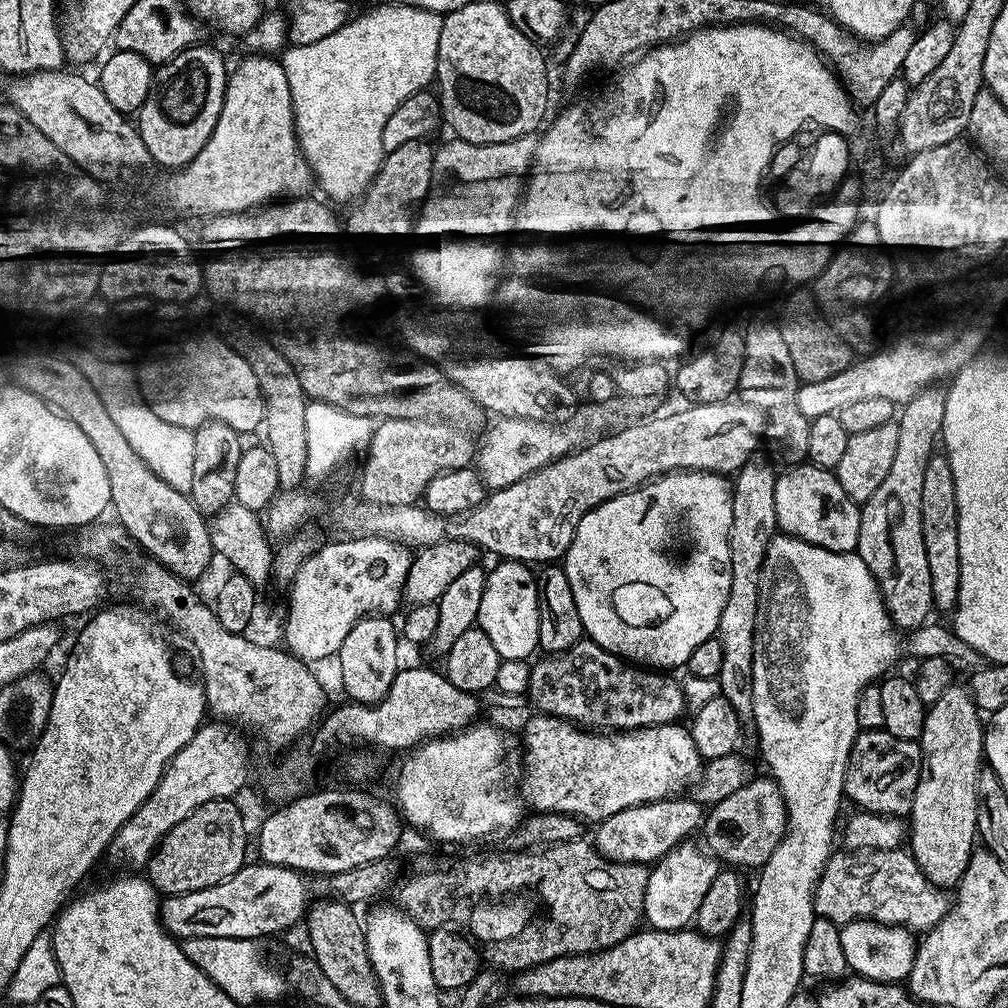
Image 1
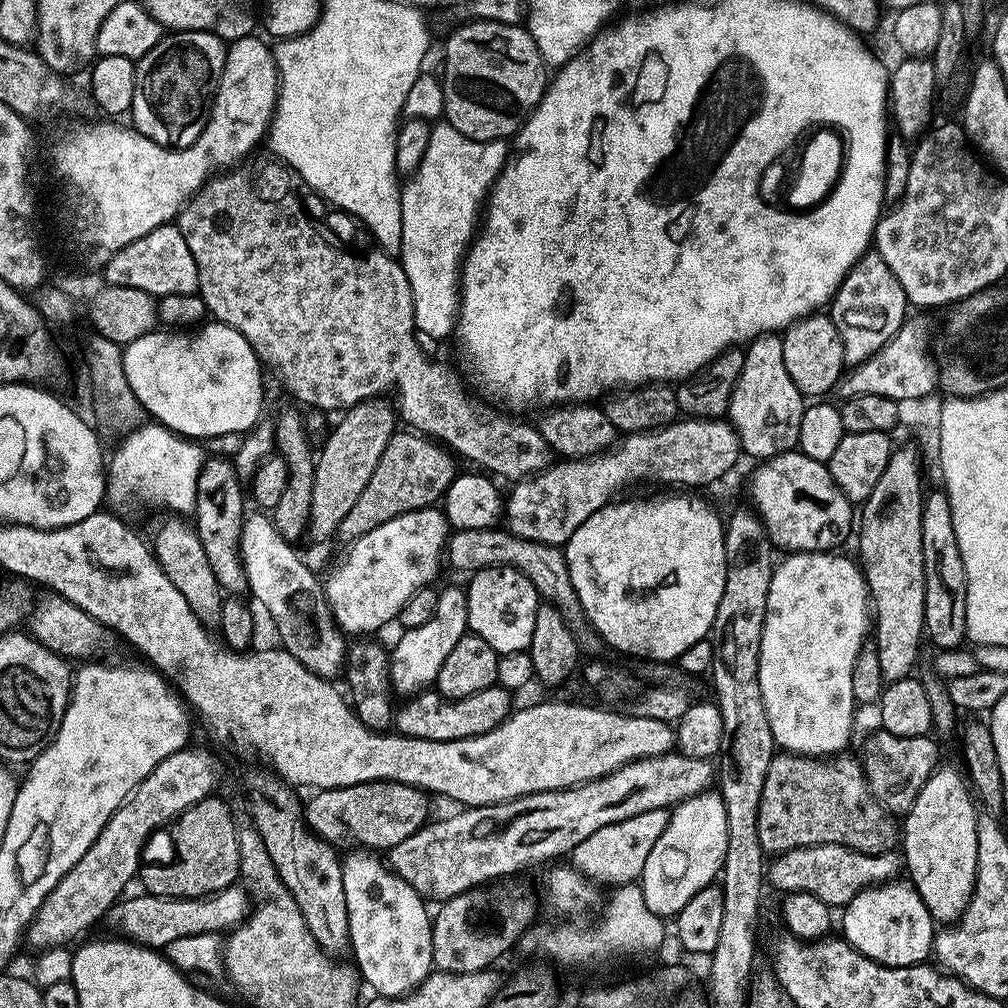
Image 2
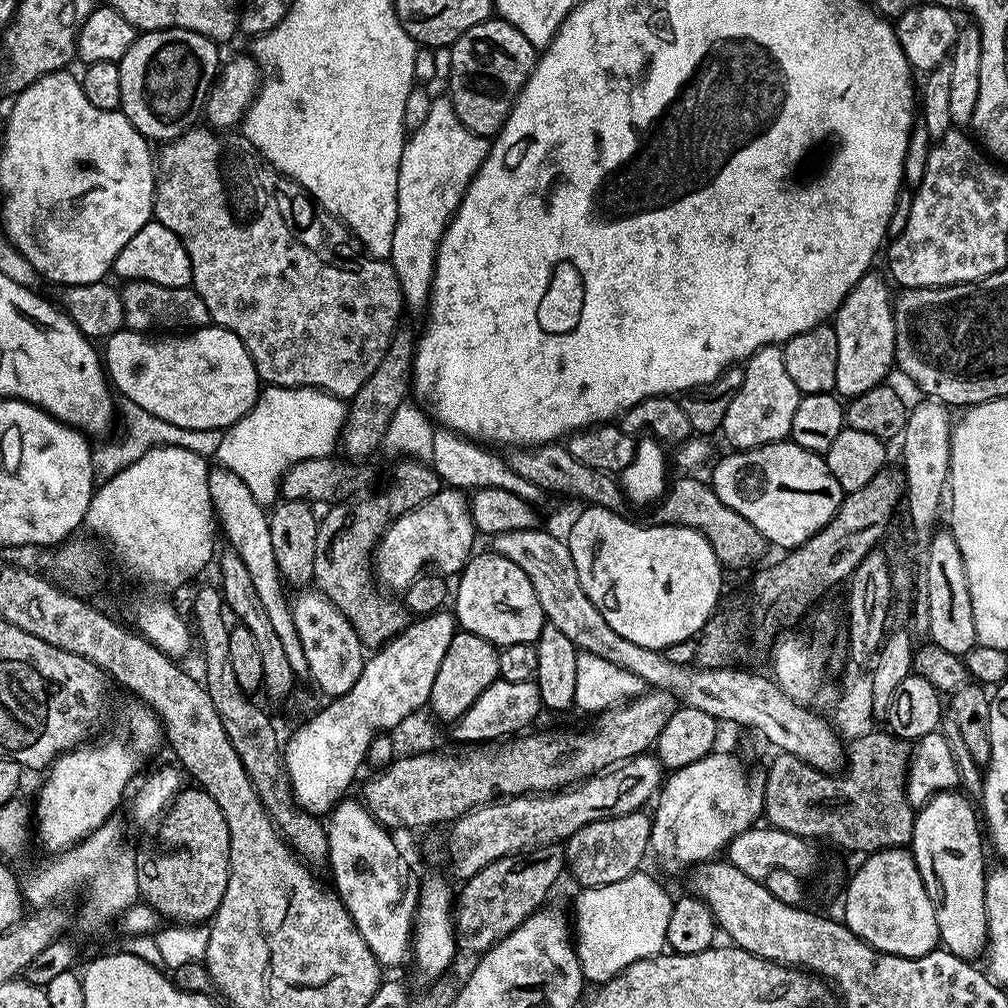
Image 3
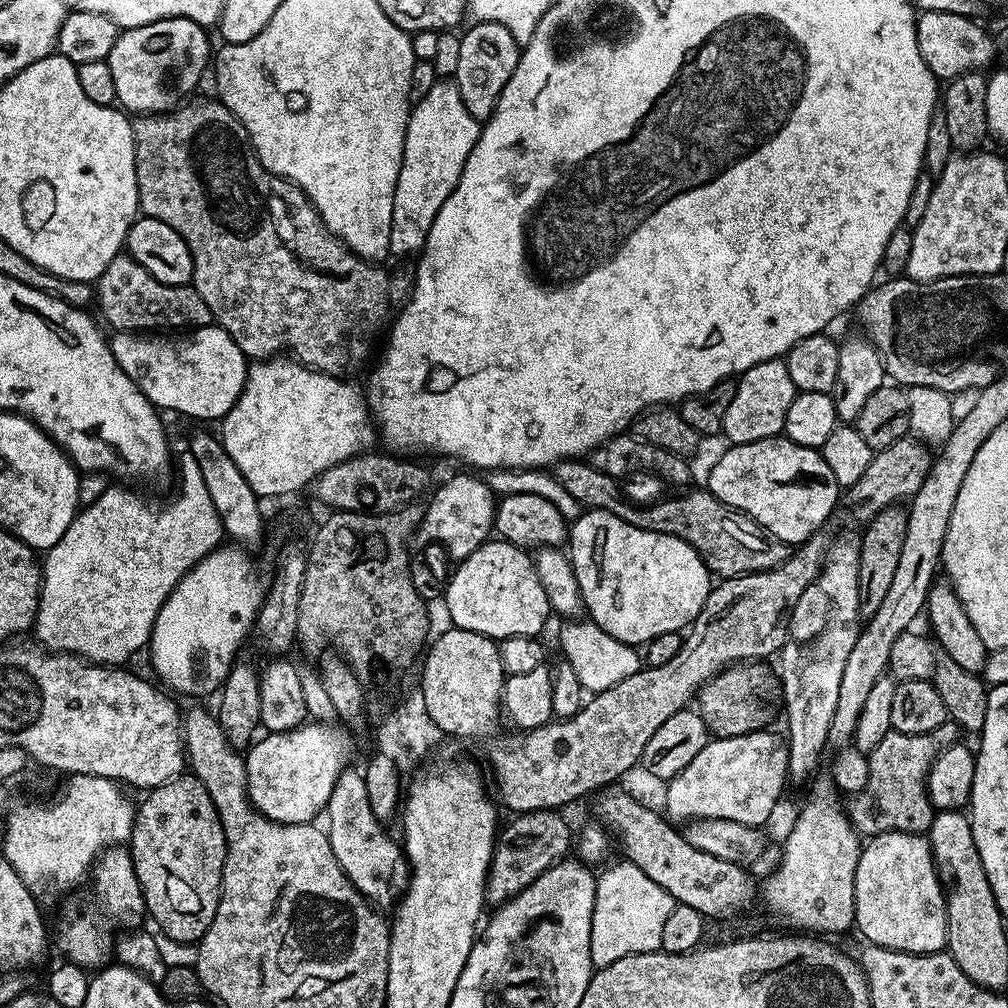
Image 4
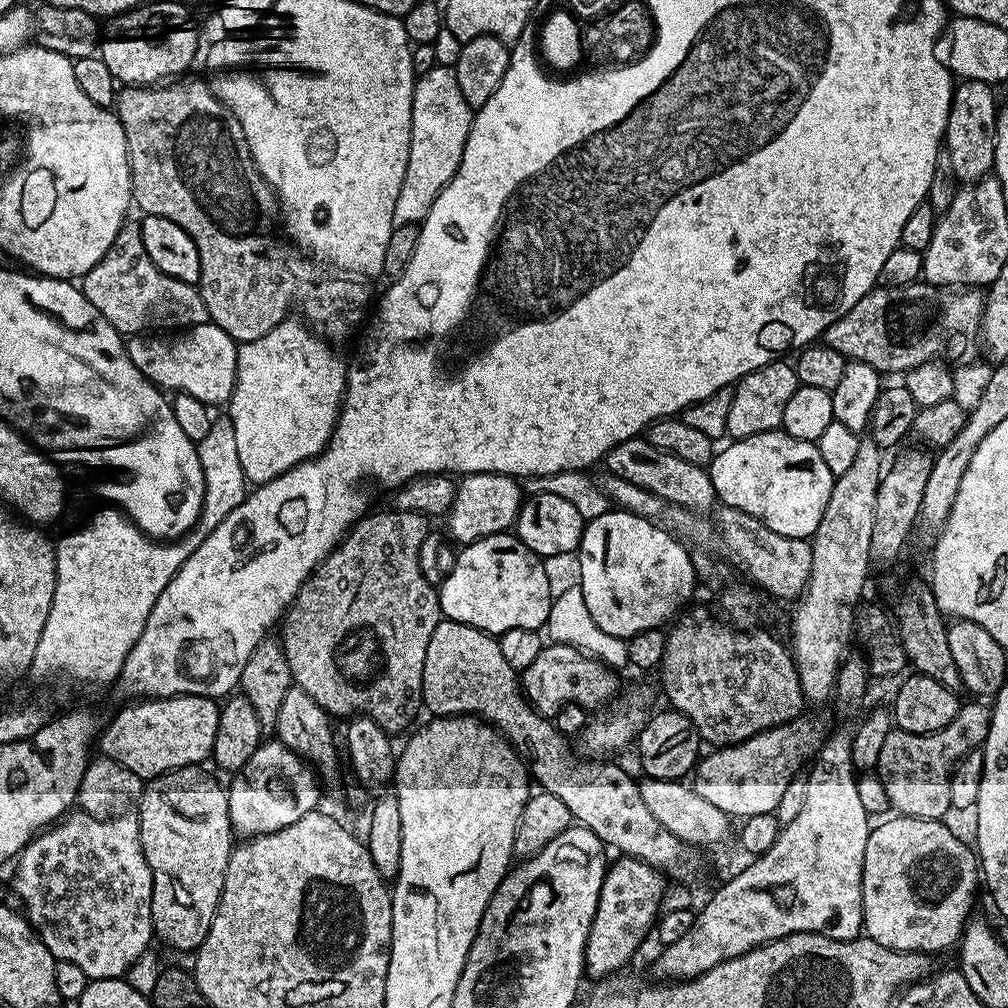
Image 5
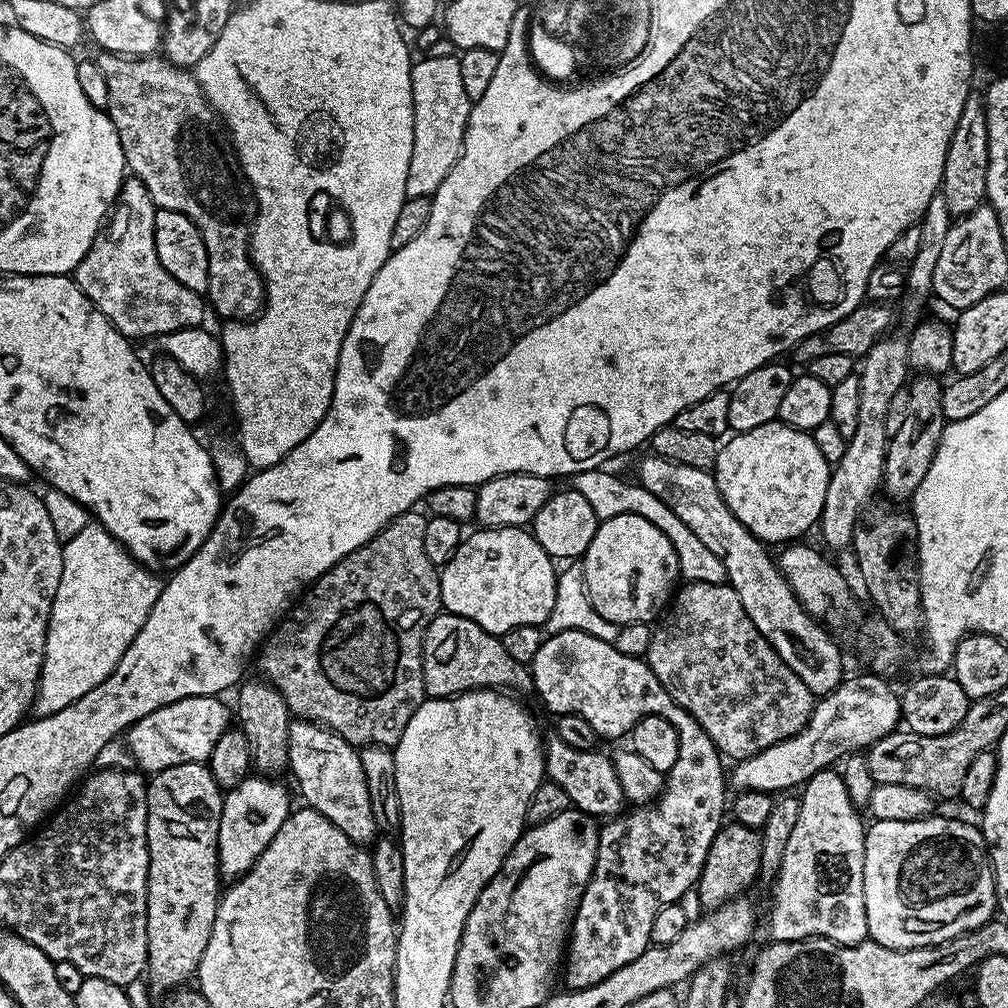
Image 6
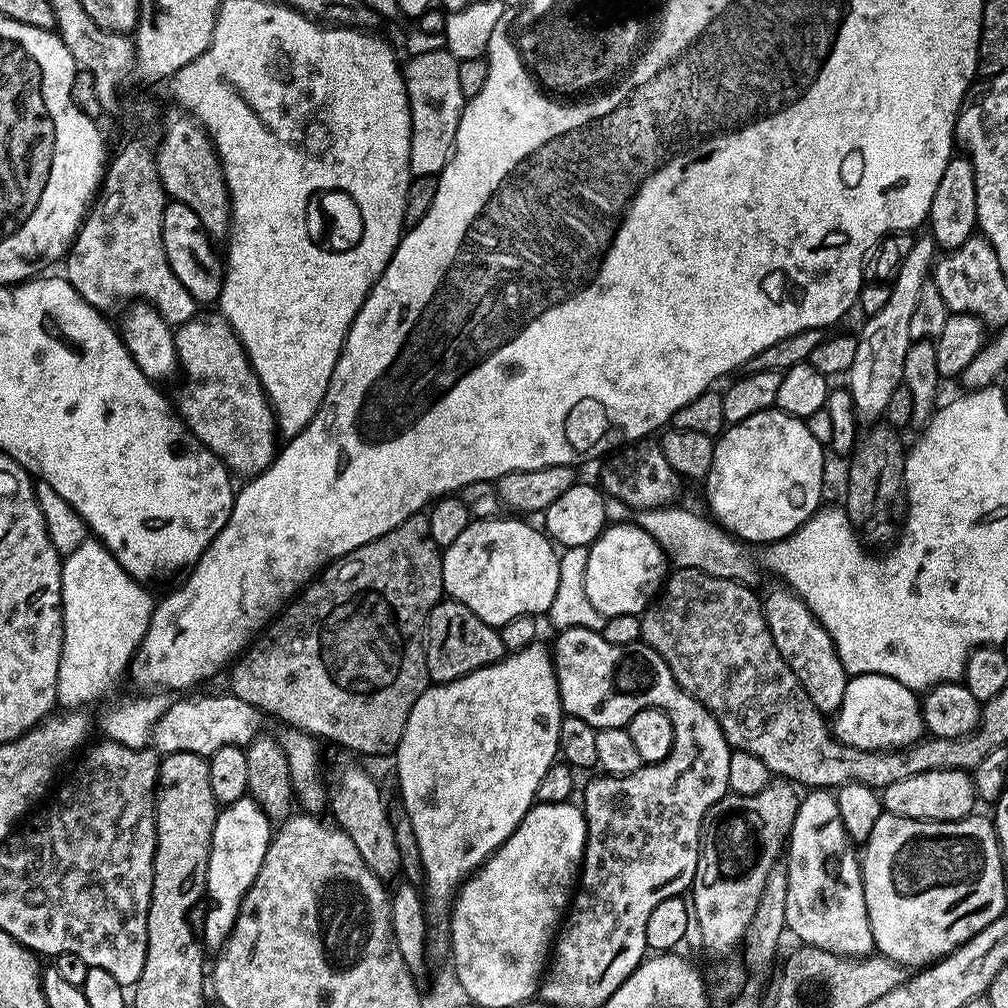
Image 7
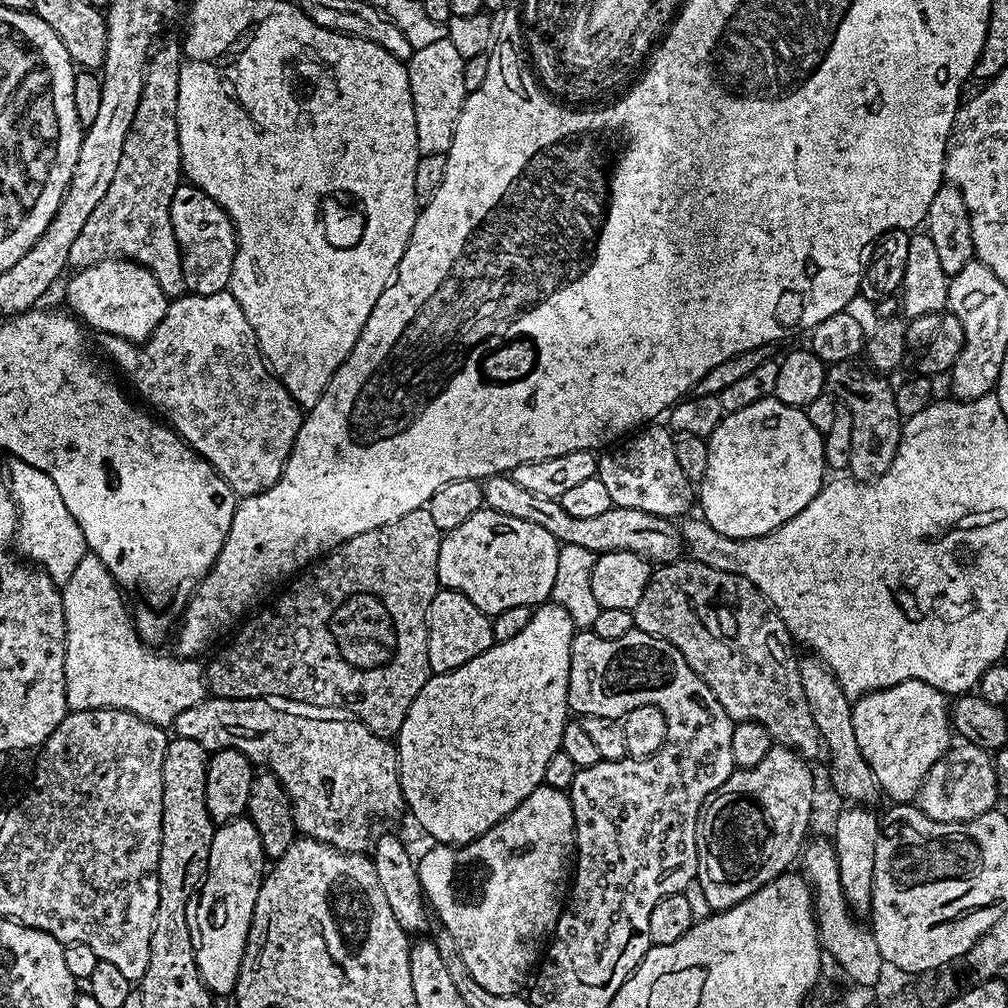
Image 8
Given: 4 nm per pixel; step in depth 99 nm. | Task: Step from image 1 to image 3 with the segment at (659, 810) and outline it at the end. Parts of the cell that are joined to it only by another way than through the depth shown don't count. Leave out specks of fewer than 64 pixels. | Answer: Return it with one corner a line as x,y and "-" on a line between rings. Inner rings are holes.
639,810
624,816
608,817
590,822
569,837
563,845
567,871
579,883
579,887
592,888
619,882
641,867
644,855
649,855
652,842
652,816

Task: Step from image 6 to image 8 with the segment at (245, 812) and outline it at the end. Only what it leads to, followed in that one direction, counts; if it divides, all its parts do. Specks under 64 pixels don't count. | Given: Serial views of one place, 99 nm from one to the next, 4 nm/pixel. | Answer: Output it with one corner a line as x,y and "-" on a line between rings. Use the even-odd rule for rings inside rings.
246,818
221,824
213,831
208,871
204,873
194,904
192,946
196,952
196,969
205,987
217,997
227,992
229,995
235,989
240,973
240,959
248,941
250,922
260,889
262,862
264,855
257,834

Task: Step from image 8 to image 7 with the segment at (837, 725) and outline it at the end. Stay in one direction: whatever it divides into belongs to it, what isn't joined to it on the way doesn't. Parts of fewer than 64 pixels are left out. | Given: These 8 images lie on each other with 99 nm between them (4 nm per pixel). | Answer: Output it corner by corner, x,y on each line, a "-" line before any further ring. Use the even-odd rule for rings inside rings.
784,586
779,587
768,597
765,595
762,600
764,617
774,638
774,646
778,646
778,654
782,654
786,666
794,670
806,694
810,694
810,702
814,702
820,712
835,714
846,695
846,686
850,679
848,671
842,666
834,642
818,622
818,618
814,618
814,614
800,601
795,592

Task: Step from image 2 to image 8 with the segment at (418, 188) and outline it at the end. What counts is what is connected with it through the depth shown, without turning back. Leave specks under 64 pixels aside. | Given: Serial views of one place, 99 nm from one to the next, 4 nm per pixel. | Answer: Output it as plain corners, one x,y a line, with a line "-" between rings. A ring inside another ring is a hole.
447,38
438,42
430,42
430,46
422,46
415,49
411,58
406,62
408,69
408,89
413,100
414,121
418,130
418,150
421,156
447,154
450,150
452,139
456,133
456,123
468,95
466,86
462,82
464,62
462,54
458,54
458,49
454,47
454,42
450,42

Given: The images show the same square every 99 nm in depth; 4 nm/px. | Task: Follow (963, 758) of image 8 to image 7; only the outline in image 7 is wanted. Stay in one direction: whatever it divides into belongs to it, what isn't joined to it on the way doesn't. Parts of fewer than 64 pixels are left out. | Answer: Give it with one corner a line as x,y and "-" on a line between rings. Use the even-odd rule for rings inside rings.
962,768
910,774
910,778
898,778
898,782
890,782
890,786
882,790
884,812
915,820
962,820
973,815
975,804
978,804
976,783

